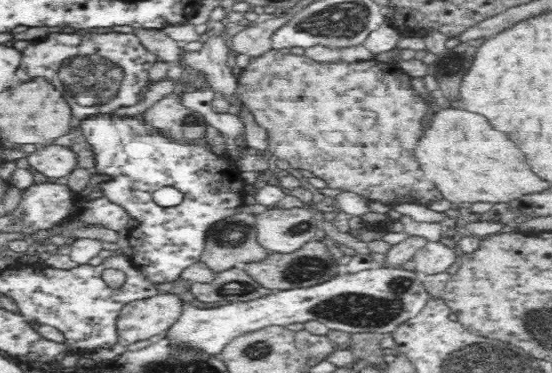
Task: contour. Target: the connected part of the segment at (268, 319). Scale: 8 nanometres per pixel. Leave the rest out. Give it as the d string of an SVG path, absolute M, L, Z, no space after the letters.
M374 265L369 270L347 274L343 270L331 281L315 288L296 288L274 291L273 294L248 301L233 301L219 308L195 308L189 302L181 303L181 316L166 332L173 345L197 347L217 356L233 339L262 329L277 326L288 329L290 324L305 325L318 321L327 329L347 334L375 332L393 334L402 325L415 318L431 297L418 280L416 272Z

